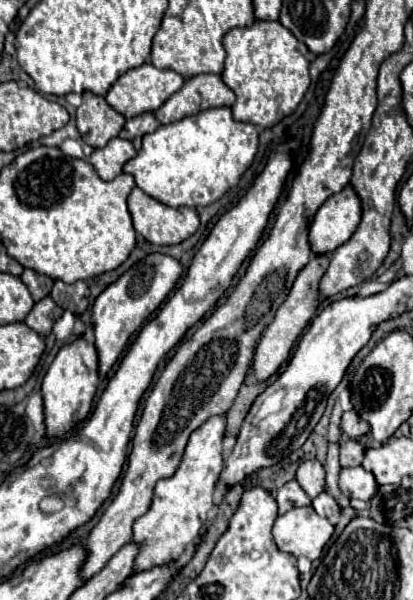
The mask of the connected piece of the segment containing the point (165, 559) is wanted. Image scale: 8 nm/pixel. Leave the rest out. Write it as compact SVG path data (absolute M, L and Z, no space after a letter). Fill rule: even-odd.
M210 417L200 429L190 435L184 457L176 473L168 479L160 479L154 489L152 507L134 523L132 543L140 547L132 573L148 571L152 567L170 565L186 553L190 545L194 545L202 535L202 527L208 521L208 511L214 507L212 493L214 485L222 473L222 439L224 439L226 417Z

